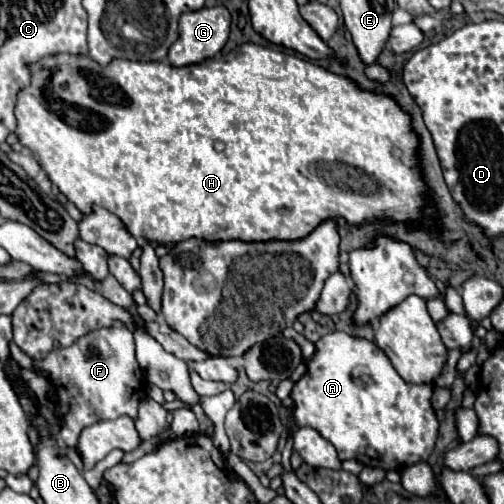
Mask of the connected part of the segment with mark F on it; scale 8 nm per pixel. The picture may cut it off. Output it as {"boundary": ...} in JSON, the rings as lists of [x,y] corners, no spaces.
{"boundary":[[[129,328],[91,330],[69,348],[55,344],[43,360],[33,360],[33,366],[39,372],[47,372],[49,382],[55,386],[57,410],[63,420],[59,434],[53,434],[59,456],[65,456],[69,448],[77,450],[79,434],[85,426],[115,420],[123,414],[137,420],[139,404],[147,396],[147,380],[137,366],[133,332]]]}

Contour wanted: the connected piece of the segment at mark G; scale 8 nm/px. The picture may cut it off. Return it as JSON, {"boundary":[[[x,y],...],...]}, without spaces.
{"boundary":[[[225,6],[185,12],[179,18],[179,38],[169,48],[169,62],[173,66],[187,66],[187,64],[203,62],[205,58],[213,58],[217,52],[221,52],[221,48],[229,38],[229,24],[231,24],[231,14]]]}

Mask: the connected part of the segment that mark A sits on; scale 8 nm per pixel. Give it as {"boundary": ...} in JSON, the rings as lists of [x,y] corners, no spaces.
{"boundary":[[[329,332],[315,342],[315,352],[307,364],[307,370],[291,390],[293,406],[289,410],[287,436],[295,436],[299,428],[311,426],[335,446],[341,462],[357,460],[365,466],[401,470],[427,460],[429,454],[433,452],[439,422],[435,418],[431,396],[433,382],[429,384],[405,382],[393,368],[391,360],[375,342],[351,336],[347,332]]]}

